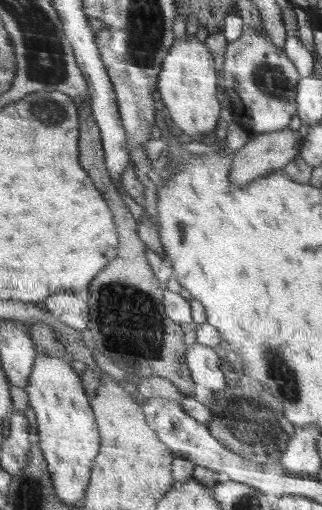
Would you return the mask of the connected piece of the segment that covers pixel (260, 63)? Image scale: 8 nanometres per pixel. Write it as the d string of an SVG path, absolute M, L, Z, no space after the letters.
M247 27L245 35L229 44L224 70L224 85L232 102L241 108L239 123L251 135L267 134L287 130L293 117L299 114L299 81L301 72L287 56L285 50L277 48L267 27L264 34Z

